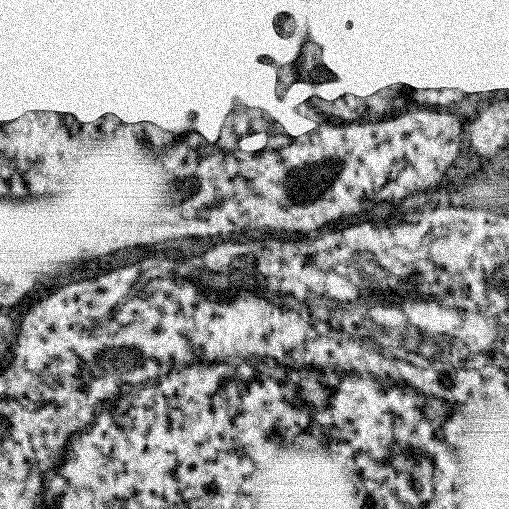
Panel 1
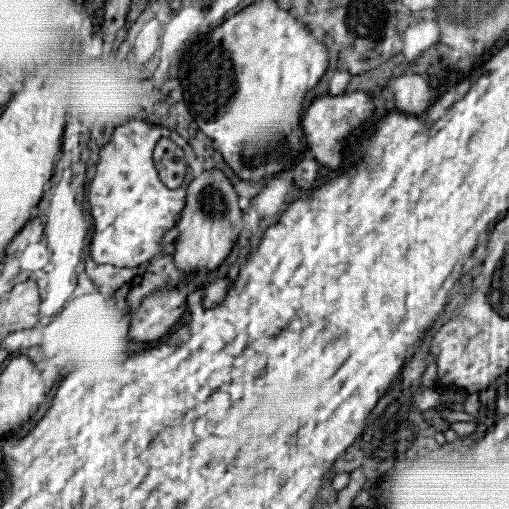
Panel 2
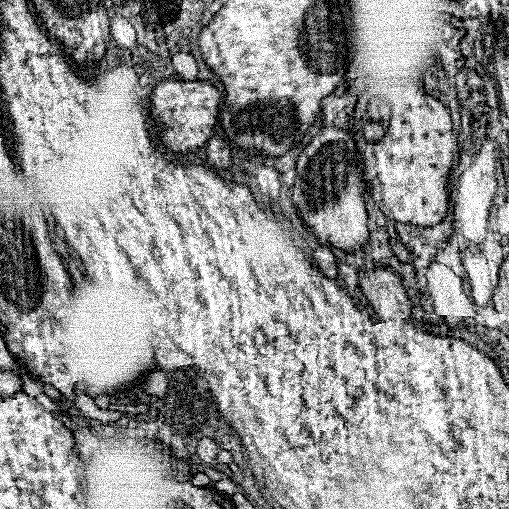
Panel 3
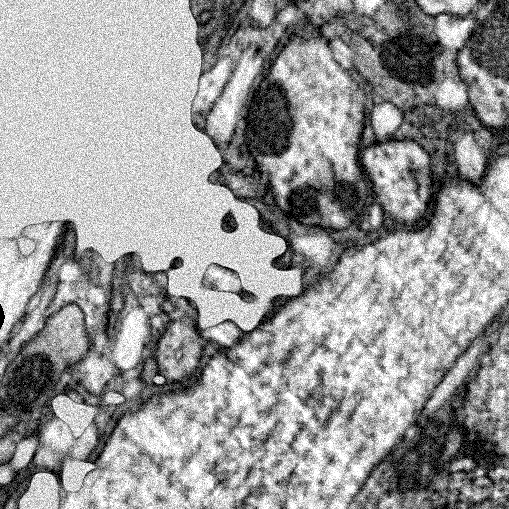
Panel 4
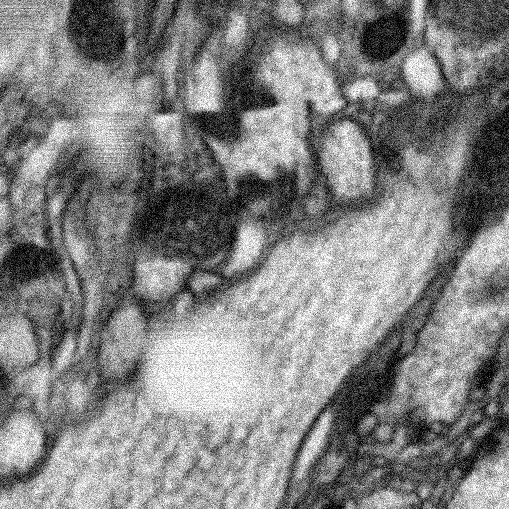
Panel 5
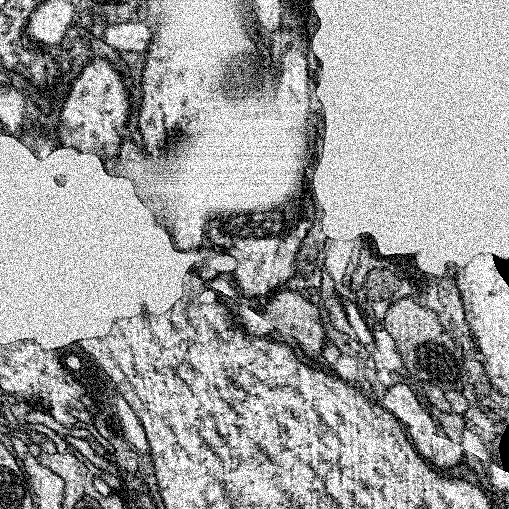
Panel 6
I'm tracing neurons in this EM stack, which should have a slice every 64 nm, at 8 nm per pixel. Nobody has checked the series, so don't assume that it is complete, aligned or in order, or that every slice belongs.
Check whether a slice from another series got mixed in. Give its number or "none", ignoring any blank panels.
1

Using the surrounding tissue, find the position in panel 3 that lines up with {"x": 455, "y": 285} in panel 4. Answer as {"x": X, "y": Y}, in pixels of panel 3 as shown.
{"x": 121, "y": 222}

